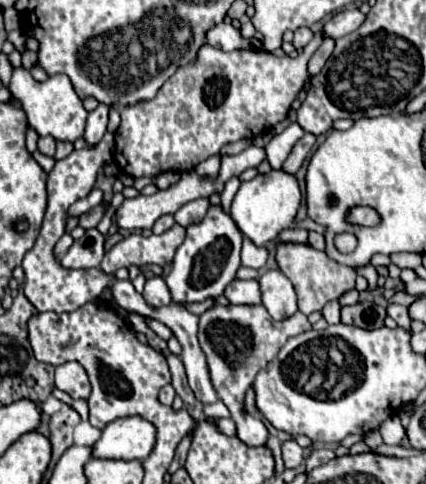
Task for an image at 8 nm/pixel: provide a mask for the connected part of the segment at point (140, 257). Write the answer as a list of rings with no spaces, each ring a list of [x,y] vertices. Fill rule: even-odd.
[[[174,224],[160,236],[152,234],[146,238],[140,234],[130,234],[104,254],[102,270],[112,274],[118,268],[129,268],[132,265],[172,264],[176,248],[184,242],[184,236],[186,230],[180,224]]]

